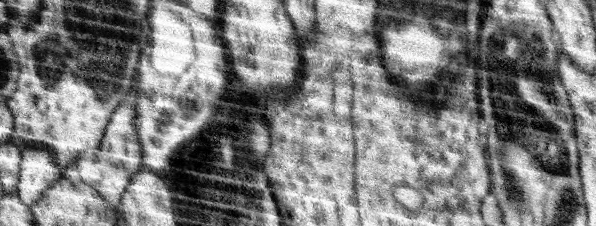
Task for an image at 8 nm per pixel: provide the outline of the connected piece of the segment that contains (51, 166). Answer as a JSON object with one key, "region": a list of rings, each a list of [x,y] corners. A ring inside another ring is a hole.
{"region":[[[29,148],[24,150],[24,162],[16,196],[30,208],[44,198],[44,194],[61,179],[54,154],[49,149]]]}

